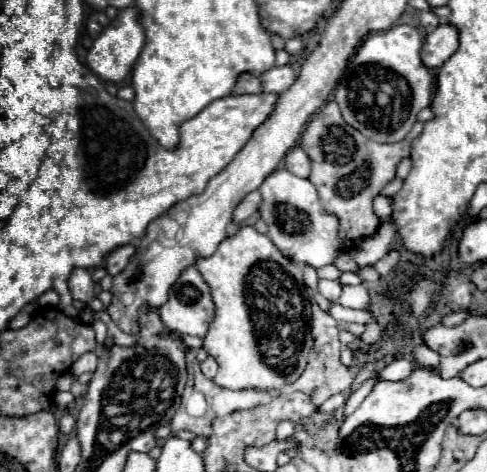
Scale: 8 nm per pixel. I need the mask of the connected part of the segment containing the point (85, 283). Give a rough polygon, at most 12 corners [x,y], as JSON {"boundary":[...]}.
{"boundary":[[85,269],[71,273],[73,299],[85,305],[95,297],[93,279]]}

